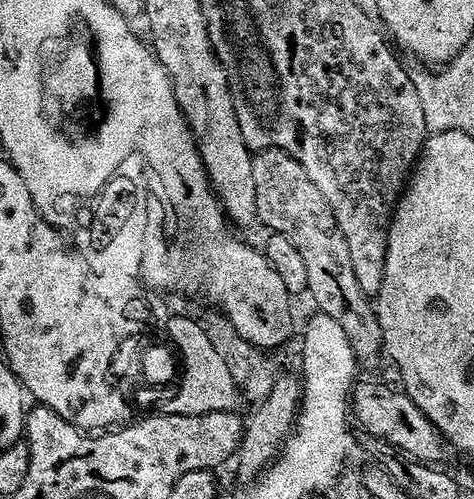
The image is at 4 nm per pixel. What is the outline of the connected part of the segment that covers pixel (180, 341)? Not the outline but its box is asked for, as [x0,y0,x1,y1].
[166,317,240,417]

